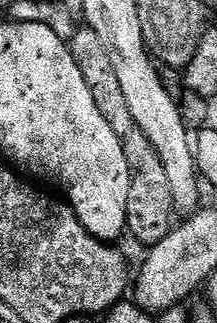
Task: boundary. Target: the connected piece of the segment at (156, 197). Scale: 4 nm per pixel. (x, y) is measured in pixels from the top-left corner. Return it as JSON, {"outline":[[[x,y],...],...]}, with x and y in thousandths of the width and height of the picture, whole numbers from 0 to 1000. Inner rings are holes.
{"outline":[[[604,393],[594,406],[599,412],[562,421],[571,489],[590,489],[599,529],[581,712],[604,734],[618,728],[627,752],[705,762],[756,749],[756,737],[774,737],[783,709],[806,703],[811,659],[793,625],[793,585],[756,529],[756,502],[737,502],[737,477],[719,477],[719,452],[682,440],[682,415],[664,415],[627,393]]]}

